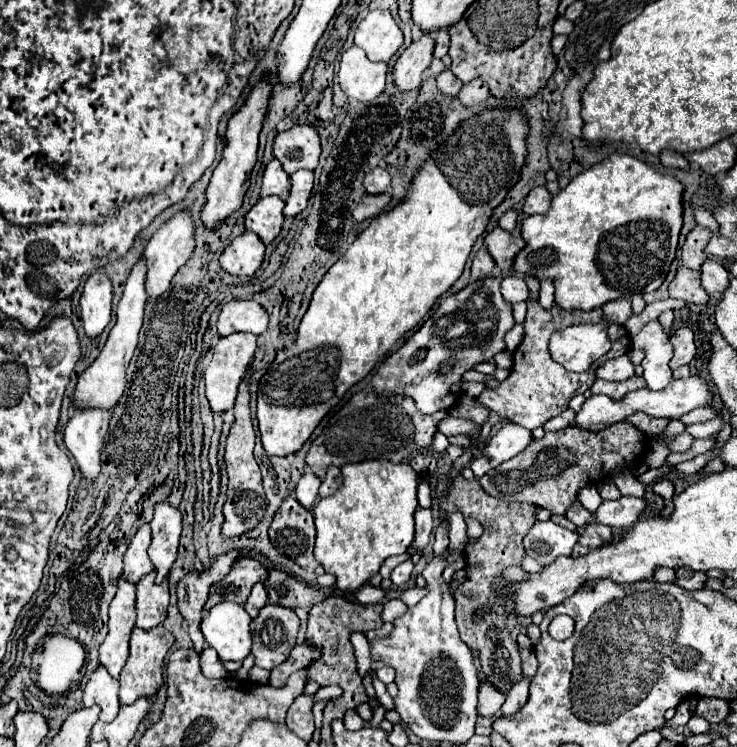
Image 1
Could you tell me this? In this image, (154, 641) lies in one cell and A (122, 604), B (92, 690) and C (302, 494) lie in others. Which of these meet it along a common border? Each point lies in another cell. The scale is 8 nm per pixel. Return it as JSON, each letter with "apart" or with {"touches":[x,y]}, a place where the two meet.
{"A":{"touches":[128,653]},"B":{"touches":[118,691]},"C":"apart"}

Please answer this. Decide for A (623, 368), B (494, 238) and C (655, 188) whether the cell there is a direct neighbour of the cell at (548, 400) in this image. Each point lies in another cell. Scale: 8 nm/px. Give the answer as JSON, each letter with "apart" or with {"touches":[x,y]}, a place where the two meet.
{"A":{"touches":[616,357]},"B":"apart","C":{"touches":[566,308]}}

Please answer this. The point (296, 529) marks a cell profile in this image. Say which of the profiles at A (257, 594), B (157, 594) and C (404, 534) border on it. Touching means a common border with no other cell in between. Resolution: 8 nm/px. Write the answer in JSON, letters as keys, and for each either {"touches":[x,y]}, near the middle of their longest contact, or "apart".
{"A":"apart","B":"apart","C":{"touches":[315,537]}}

